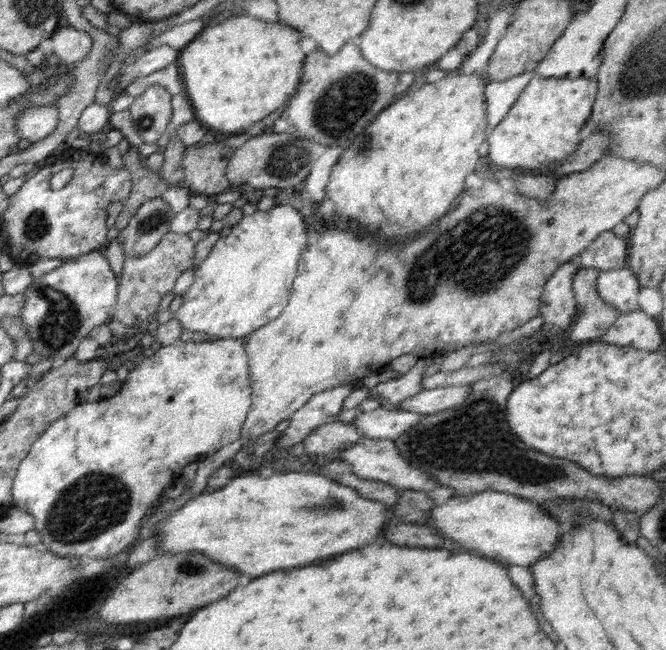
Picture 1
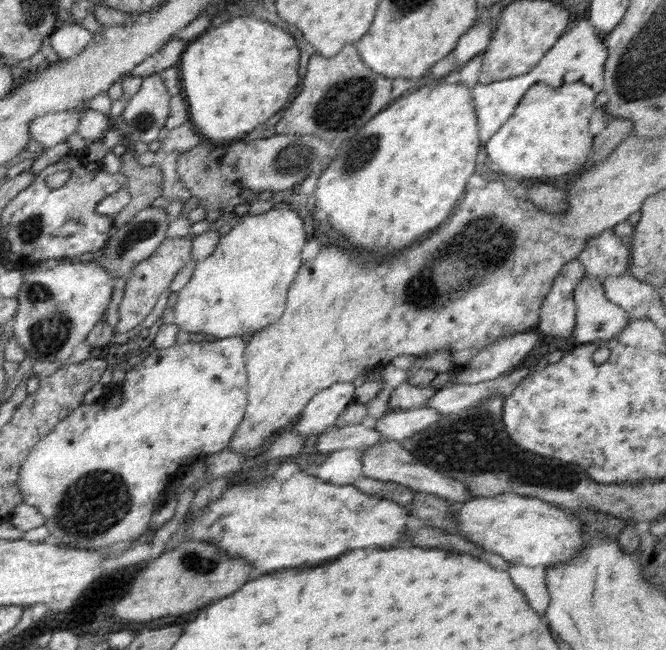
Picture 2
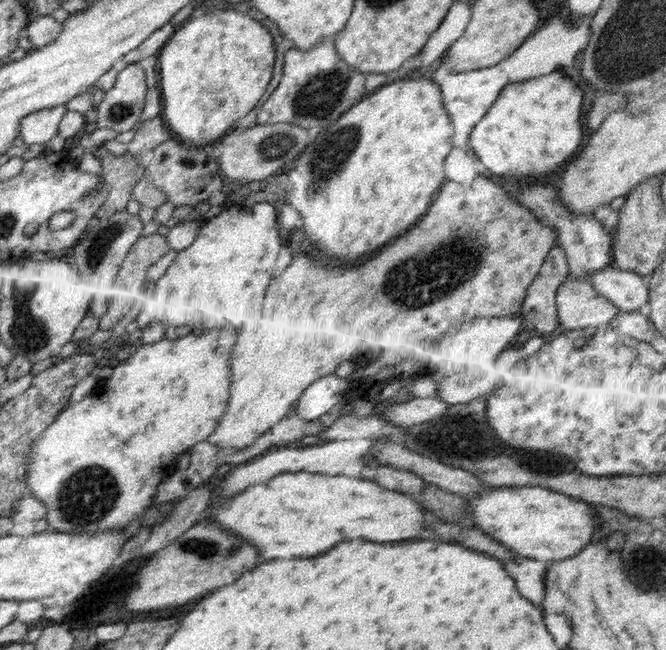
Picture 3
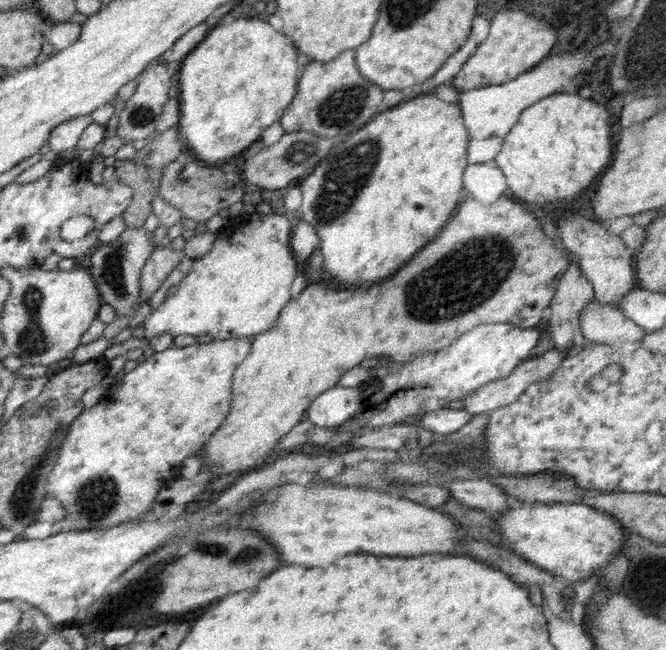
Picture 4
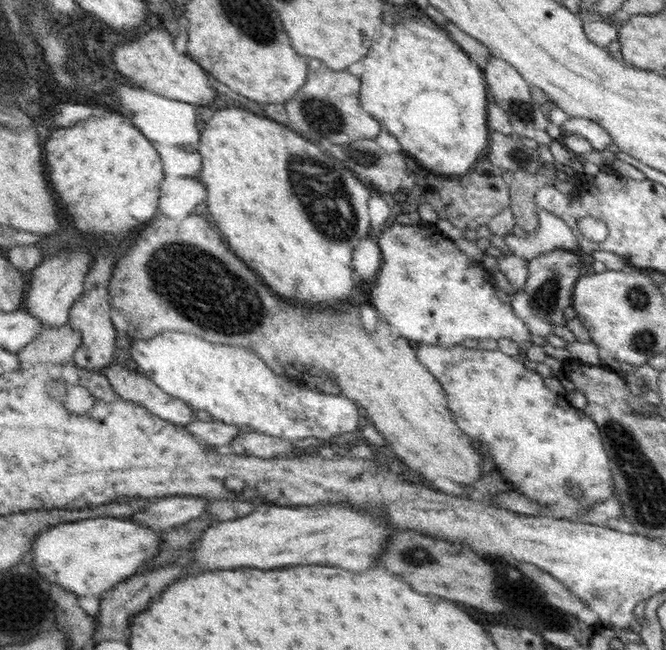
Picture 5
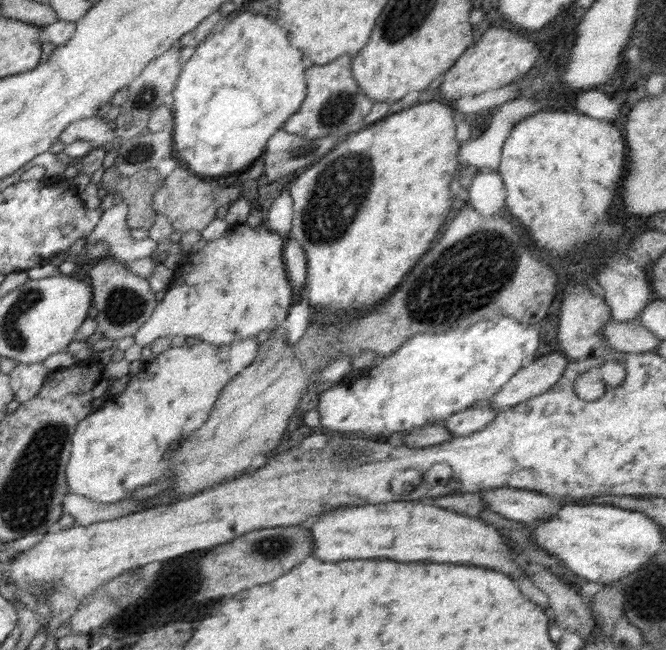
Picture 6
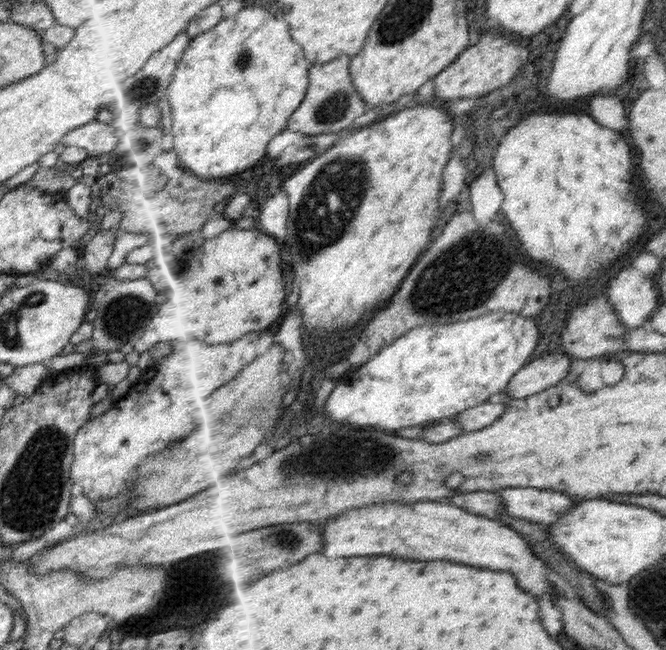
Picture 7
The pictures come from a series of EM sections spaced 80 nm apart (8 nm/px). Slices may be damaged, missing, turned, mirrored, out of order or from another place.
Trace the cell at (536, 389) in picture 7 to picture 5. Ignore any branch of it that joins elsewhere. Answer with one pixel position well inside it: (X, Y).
(132, 387)

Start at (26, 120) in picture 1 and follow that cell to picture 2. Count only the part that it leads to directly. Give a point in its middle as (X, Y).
(56, 128)

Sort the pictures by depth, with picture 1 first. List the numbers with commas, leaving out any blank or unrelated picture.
1, 2, 3, 4, 5, 6, 7

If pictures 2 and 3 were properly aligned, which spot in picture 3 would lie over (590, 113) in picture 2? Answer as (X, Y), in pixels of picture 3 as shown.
(568, 99)

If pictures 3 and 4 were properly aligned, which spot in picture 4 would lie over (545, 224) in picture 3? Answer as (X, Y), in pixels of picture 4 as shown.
(565, 237)

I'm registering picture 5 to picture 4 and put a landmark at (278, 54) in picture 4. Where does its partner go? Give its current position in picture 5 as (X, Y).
(382, 60)

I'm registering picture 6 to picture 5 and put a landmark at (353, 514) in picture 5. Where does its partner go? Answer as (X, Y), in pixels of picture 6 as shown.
(320, 507)

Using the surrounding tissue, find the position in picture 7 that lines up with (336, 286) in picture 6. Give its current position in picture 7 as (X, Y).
(335, 283)

